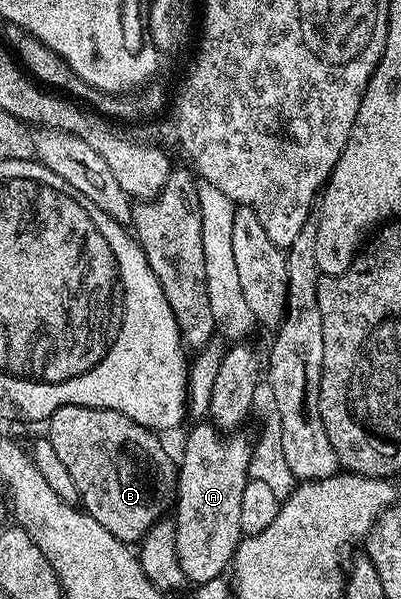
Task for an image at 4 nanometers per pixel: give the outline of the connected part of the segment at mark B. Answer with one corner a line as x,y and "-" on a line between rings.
62,404
60,410
50,415
48,421
48,438
60,462
72,474
72,482
76,482
76,490
81,507
108,534
112,534
125,544
134,546
145,536
153,524
163,519
166,503
171,503
176,492
176,464
166,453
166,448
161,444
159,437
153,431
139,424
134,424
132,418
120,414
111,408
85,408

